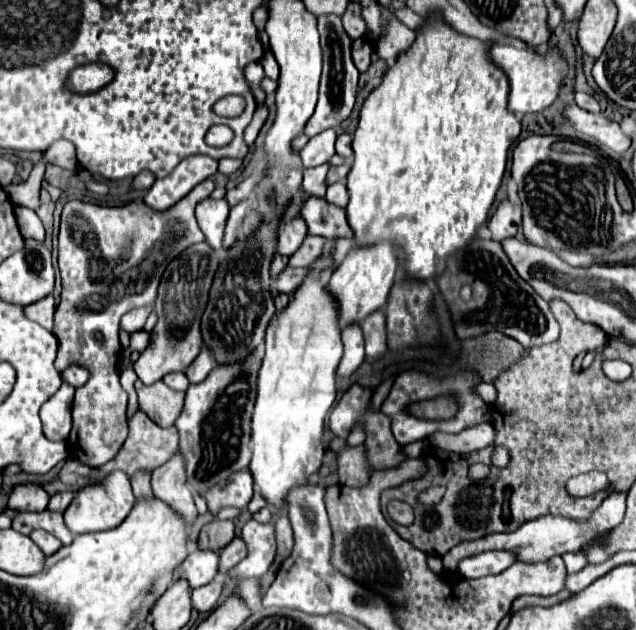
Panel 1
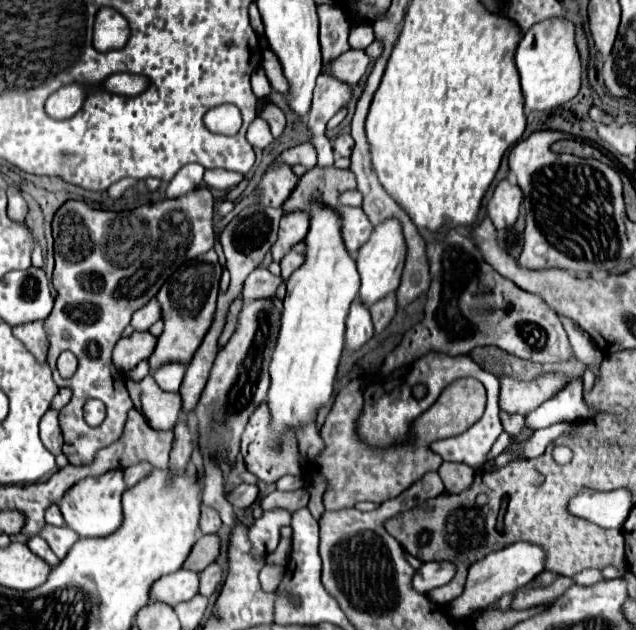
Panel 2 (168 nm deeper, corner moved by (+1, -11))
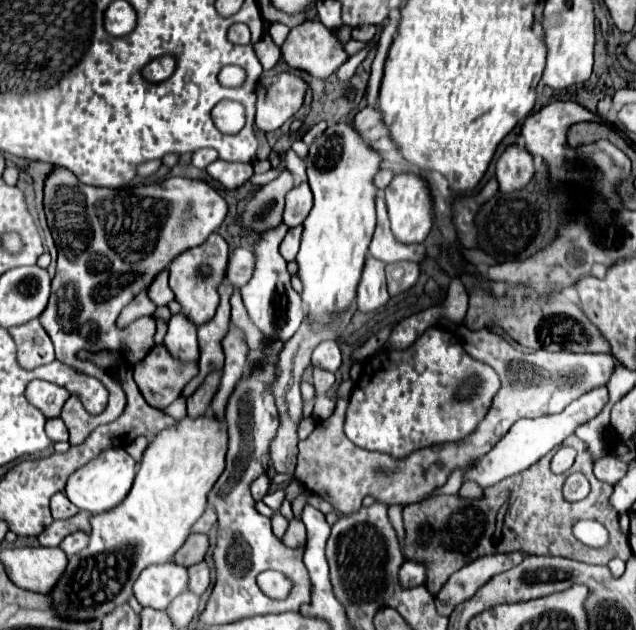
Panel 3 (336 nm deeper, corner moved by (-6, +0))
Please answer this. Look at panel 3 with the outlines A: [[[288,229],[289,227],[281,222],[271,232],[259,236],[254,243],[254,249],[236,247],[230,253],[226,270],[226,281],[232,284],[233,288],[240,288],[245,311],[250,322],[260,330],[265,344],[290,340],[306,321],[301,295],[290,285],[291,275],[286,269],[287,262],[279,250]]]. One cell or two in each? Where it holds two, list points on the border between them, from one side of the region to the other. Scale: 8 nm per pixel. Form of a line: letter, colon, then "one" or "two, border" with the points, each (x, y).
A: two, border (254, 249), (254, 272), (251, 279), (240, 288)

